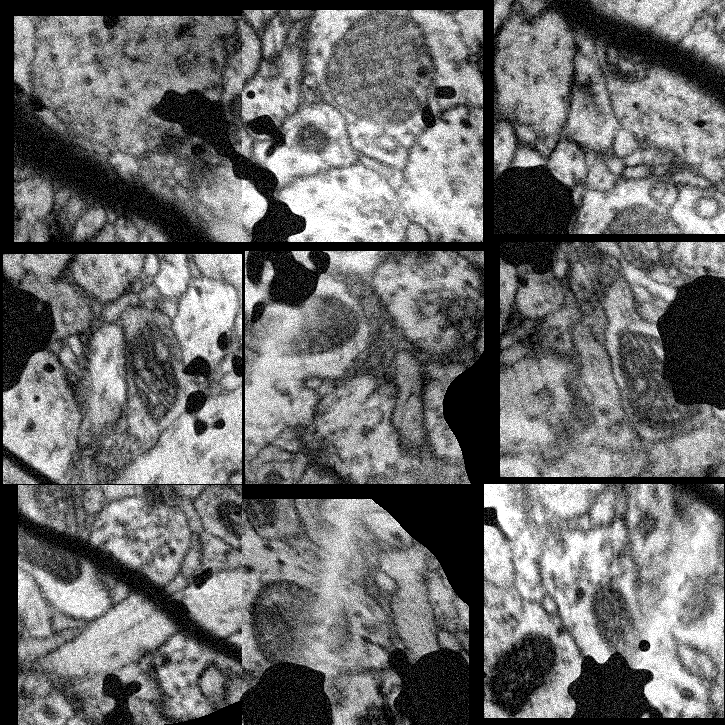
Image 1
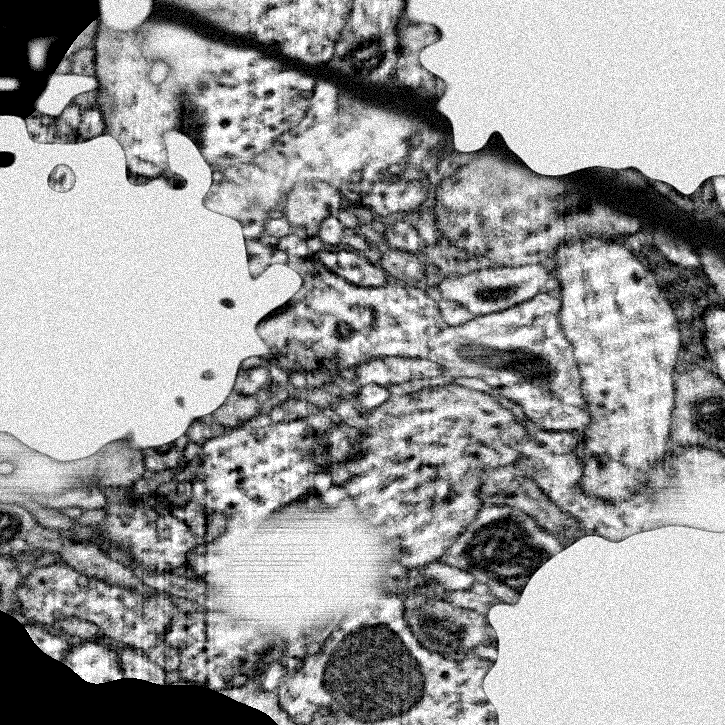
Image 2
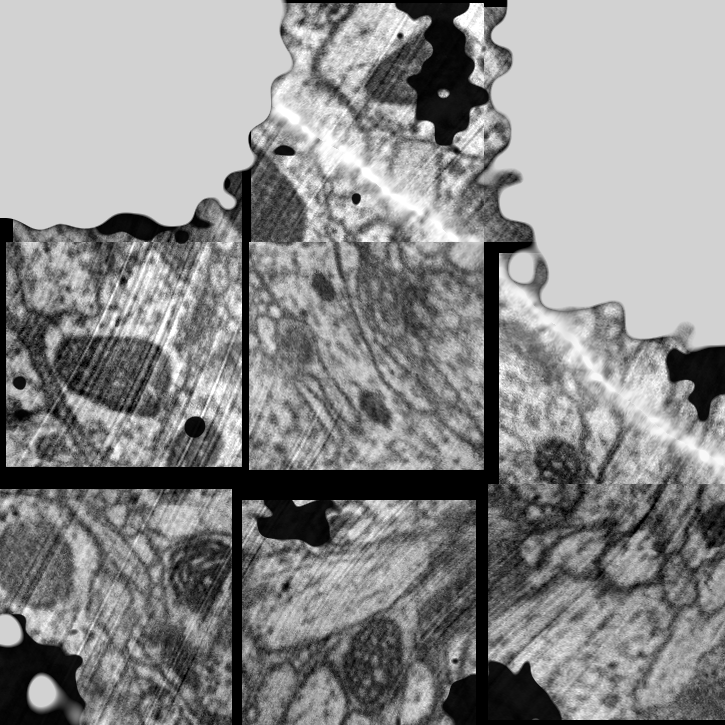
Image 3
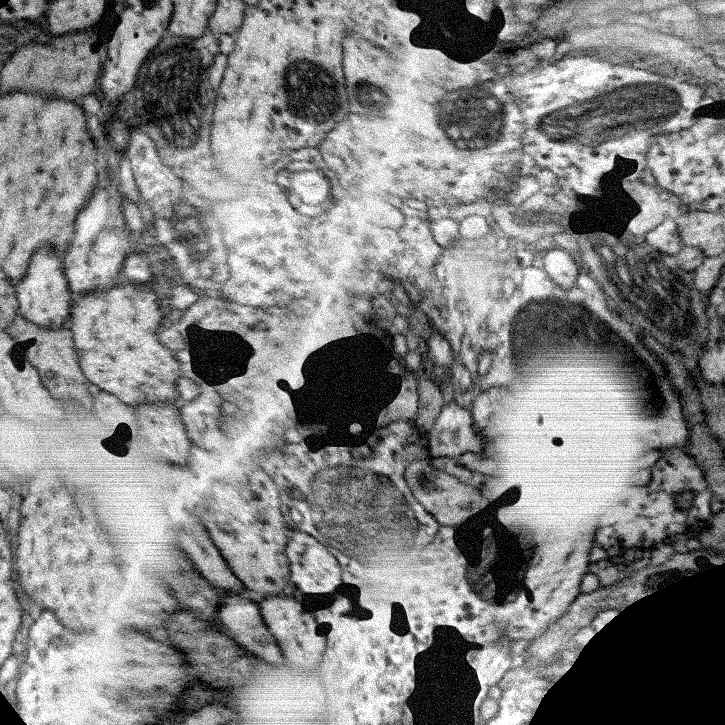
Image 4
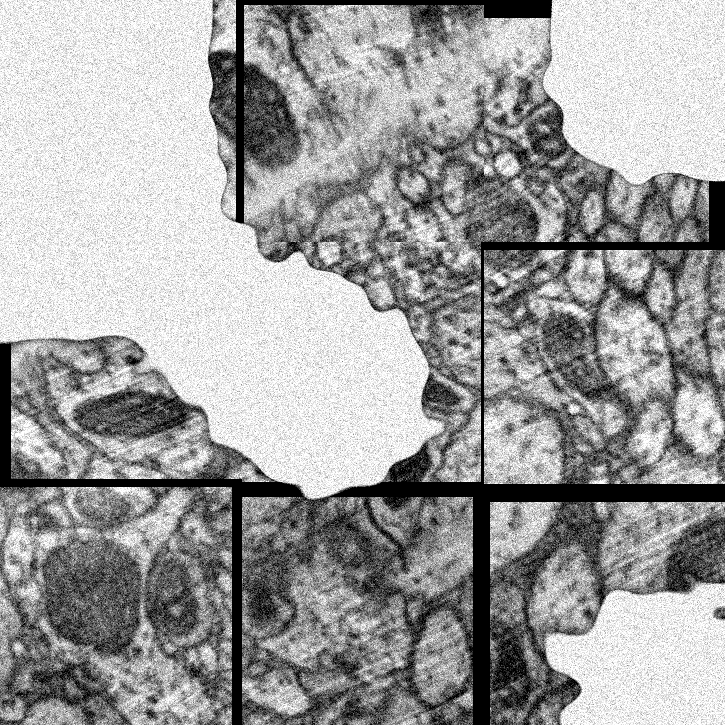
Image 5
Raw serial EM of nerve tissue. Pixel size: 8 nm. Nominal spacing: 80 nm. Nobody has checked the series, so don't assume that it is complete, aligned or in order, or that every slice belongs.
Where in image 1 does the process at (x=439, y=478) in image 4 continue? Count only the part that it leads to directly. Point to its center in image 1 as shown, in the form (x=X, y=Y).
(x=495, y=556)

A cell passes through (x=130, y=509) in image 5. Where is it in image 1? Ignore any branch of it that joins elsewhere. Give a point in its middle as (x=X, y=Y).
(x=339, y=703)

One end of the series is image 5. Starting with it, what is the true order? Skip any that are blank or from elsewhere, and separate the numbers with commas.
5, 2, 1, 3, 4

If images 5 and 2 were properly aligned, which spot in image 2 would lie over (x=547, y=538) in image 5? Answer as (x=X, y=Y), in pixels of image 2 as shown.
(x=677, y=314)

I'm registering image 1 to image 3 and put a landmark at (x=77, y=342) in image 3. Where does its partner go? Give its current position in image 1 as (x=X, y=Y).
(x=333, y=346)

